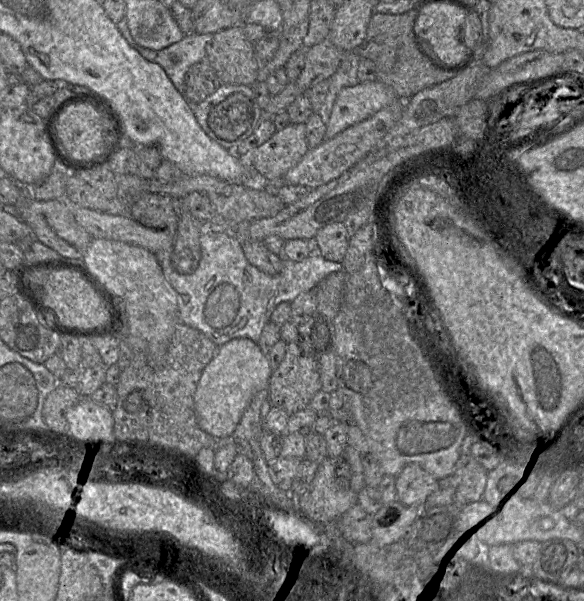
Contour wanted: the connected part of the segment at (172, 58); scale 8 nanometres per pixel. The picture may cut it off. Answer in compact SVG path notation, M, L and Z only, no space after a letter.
M124 17L116 23L118 30L128 44L143 58L160 65L175 88L184 95L185 74L189 67L206 57L206 44L213 34L199 34L192 32L185 34L183 38L161 50L151 50L138 45L132 38L127 20Z

